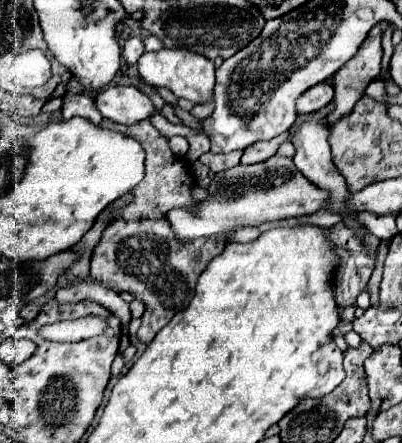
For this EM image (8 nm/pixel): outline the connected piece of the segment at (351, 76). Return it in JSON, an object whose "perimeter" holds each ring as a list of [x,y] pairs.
{"perimeter":[[[385,22],[371,28],[365,42],[357,50],[357,54],[337,70],[333,76],[335,86],[335,98],[331,100],[333,112],[327,116],[327,122],[333,124],[335,120],[349,114],[355,106],[355,102],[363,96],[369,82],[379,78],[381,72],[381,28],[385,28]]]}

